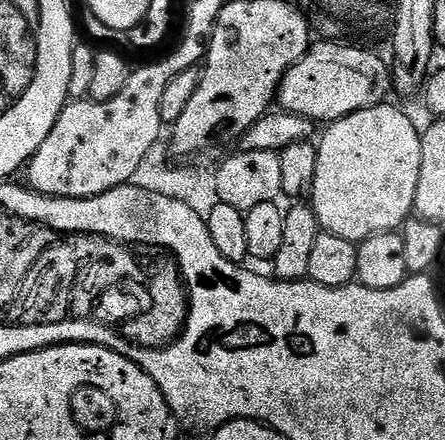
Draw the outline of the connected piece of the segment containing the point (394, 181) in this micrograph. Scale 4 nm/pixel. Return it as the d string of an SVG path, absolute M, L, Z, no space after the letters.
M391 102L379 103L377 107L362 109L358 113L350 113L346 117L337 119L335 123L327 124L324 136L321 134L318 139L318 173L314 177L314 189L310 196L310 206L320 222L321 232L333 235L334 237L346 237L346 241L354 244L361 244L369 239L371 235L377 235L383 231L396 231L403 228L404 220L413 214L416 205L416 190L418 189L418 173L422 169L422 145L420 144L421 132L399 111L391 107Z

